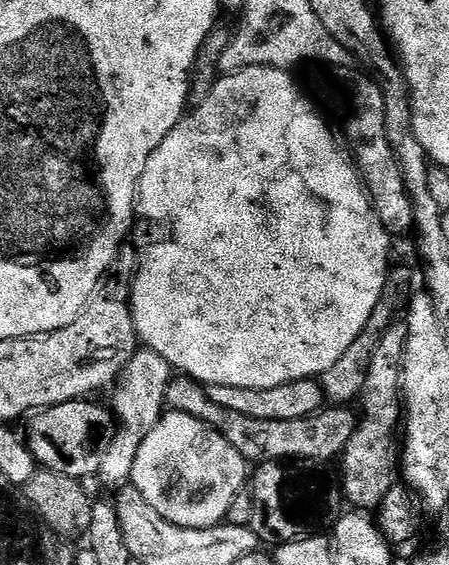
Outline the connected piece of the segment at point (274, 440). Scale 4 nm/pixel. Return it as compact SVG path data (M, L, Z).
M198 387L194 393L194 402L188 405L188 412L196 419L208 421L216 431L220 431L240 451L247 462L263 461L317 461L330 463L346 449L346 444L358 429L358 417L350 407L326 407L304 419L252 419L248 415L240 415L240 411L228 411L228 407L220 407L210 397L205 388Z

